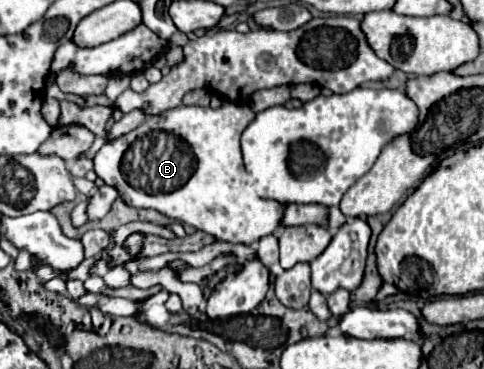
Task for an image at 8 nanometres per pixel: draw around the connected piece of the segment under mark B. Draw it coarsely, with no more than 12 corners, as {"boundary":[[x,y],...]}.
{"boundary":[[230,101],[174,107],[104,147],[126,205],[222,241],[258,241],[258,195]]}

